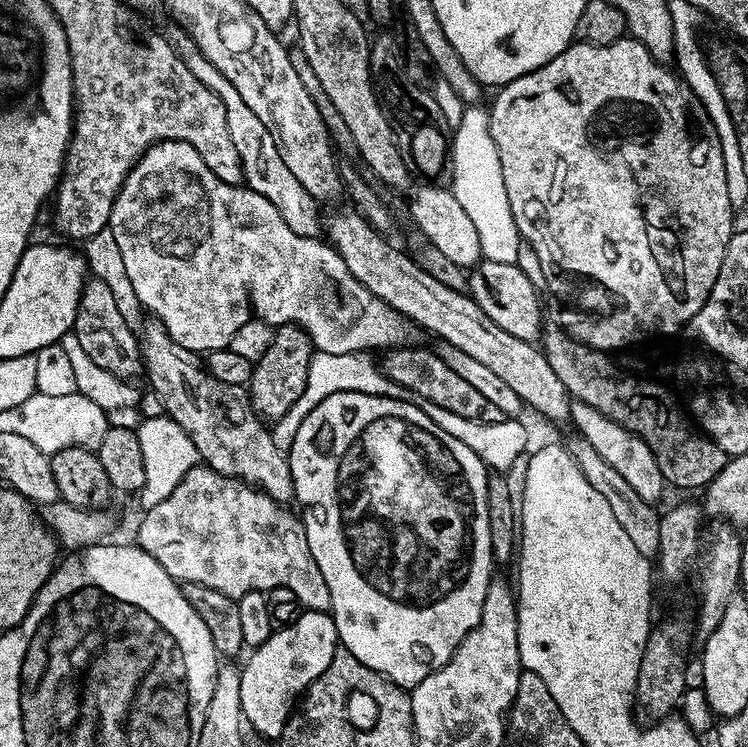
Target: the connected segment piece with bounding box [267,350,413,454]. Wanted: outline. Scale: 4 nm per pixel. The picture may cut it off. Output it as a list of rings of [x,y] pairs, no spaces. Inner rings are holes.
[[[327,350],[317,351],[312,357],[312,367],[305,393],[296,402],[291,403],[291,407],[283,415],[267,425],[270,446],[274,446],[274,450],[278,453],[287,453],[290,442],[294,442],[294,430],[298,430],[298,422],[306,418],[306,414],[310,414],[310,410],[314,410],[314,406],[318,406],[322,398],[334,394],[334,390],[349,388],[359,392],[385,392],[402,398],[413,398],[410,385],[403,375],[397,372],[397,369],[395,372],[392,360],[393,357],[387,352],[338,354]]]

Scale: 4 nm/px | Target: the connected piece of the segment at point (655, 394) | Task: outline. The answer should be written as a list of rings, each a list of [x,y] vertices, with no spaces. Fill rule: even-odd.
[[[555,327],[543,333],[542,347],[554,374],[562,378],[562,386],[566,386],[569,397],[586,406],[594,406],[594,410],[606,414],[606,418],[644,439],[671,487],[673,484],[676,488],[707,488],[730,458],[703,431],[695,427],[680,428],[680,412],[671,394],[664,389],[665,385],[621,370],[611,360],[611,355],[586,346],[568,335],[563,327]]]

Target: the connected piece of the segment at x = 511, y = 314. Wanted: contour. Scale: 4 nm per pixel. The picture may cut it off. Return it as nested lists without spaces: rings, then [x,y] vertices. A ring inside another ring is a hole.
[[[481,259],[468,276],[467,291],[473,300],[482,306],[486,318],[491,318],[502,330],[514,334],[514,338],[539,341],[542,336],[540,328],[540,296],[538,286],[526,278],[524,271],[517,264],[490,262]]]

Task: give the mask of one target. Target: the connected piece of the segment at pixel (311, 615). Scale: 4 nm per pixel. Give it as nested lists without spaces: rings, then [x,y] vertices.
[[[301,610],[294,622],[273,627],[270,638],[262,650],[258,650],[244,665],[242,678],[242,694],[244,708],[251,719],[256,720],[261,727],[267,730],[279,730],[286,714],[296,703],[300,691],[310,683],[330,662],[334,662],[334,654],[342,646],[340,627],[336,624],[336,617],[330,612],[314,612]]]

